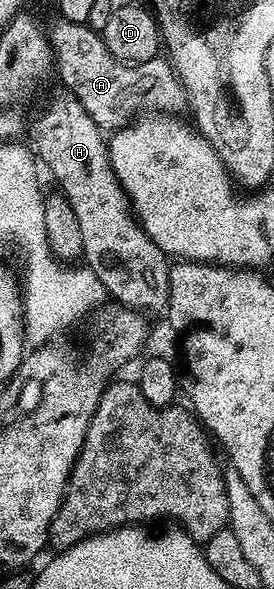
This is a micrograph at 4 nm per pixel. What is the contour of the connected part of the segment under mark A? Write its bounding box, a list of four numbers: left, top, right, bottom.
[48,20,187,131]

